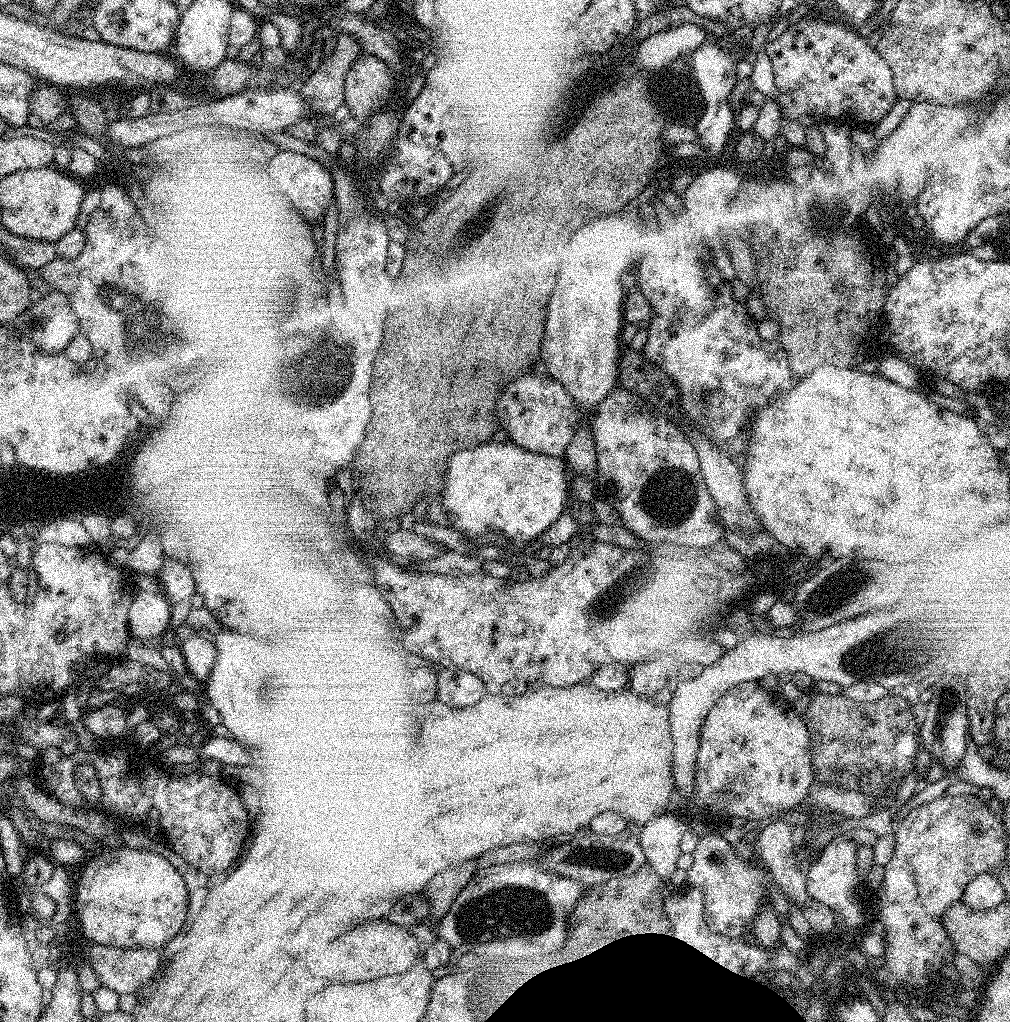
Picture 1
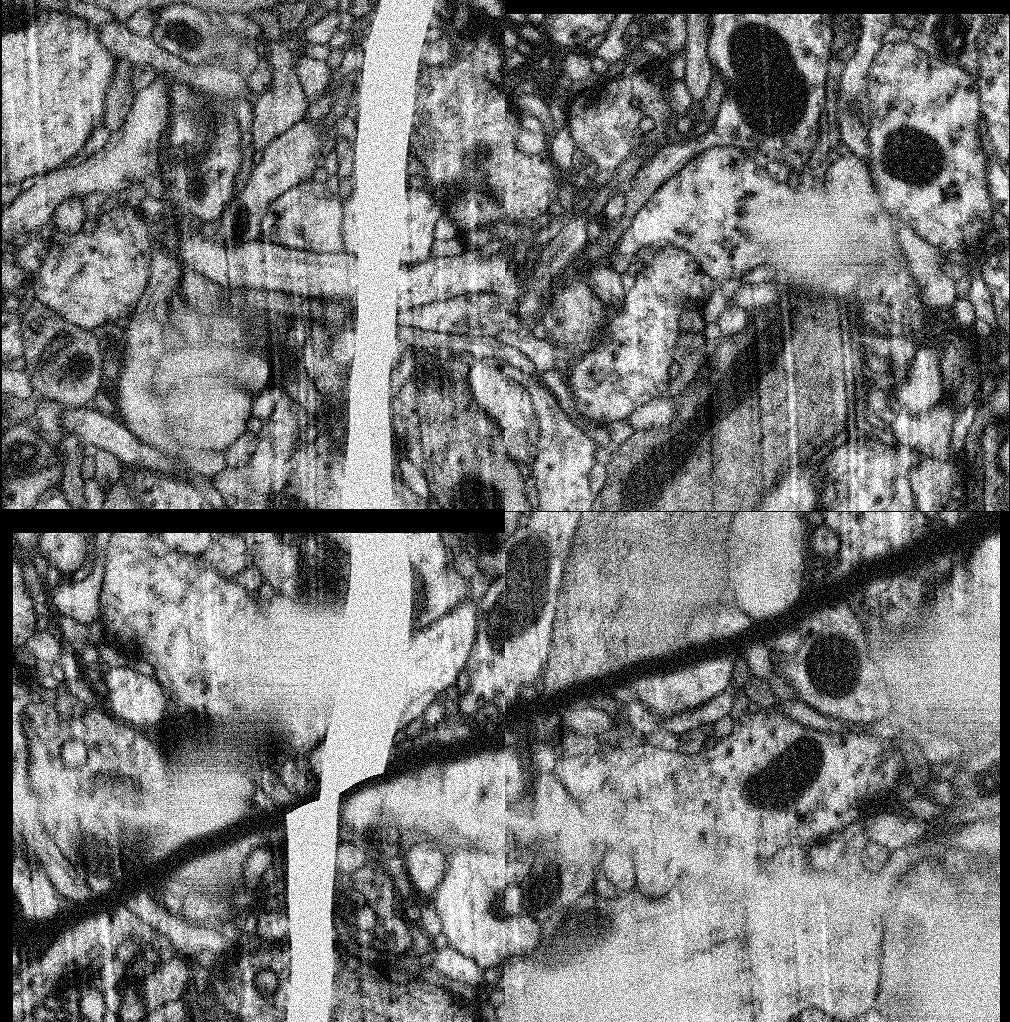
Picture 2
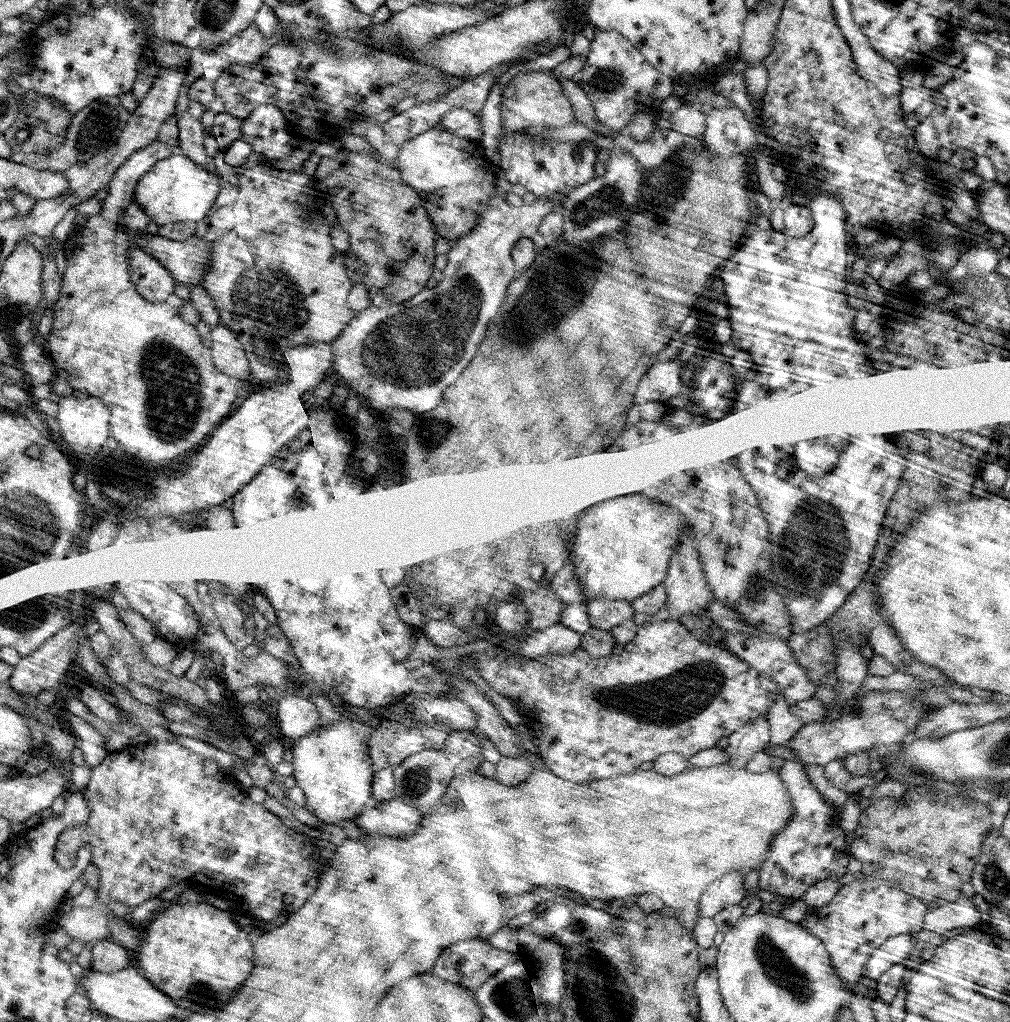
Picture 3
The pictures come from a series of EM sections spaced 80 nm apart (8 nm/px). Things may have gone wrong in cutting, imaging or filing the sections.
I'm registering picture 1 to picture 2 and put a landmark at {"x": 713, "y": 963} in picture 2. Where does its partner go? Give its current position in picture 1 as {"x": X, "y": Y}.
{"x": 508, "y": 773}

